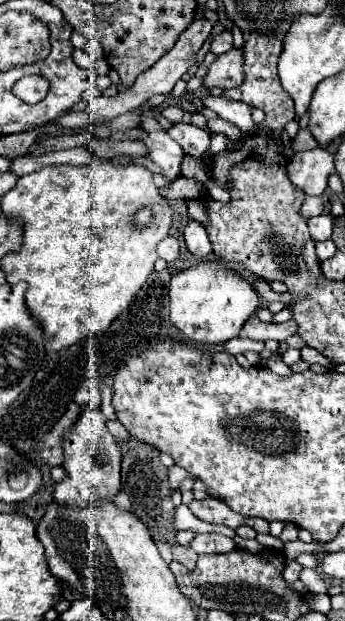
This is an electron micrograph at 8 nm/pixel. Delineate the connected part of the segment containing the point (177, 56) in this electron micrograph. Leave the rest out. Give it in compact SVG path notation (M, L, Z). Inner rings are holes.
M194 21L186 31L182 31L182 35L178 37L178 41L176 41L176 45L172 47L172 51L166 53L166 55L164 55L156 65L152 65L148 71L144 71L142 75L138 75L138 79L136 79L136 83L134 83L132 87L120 91L120 93L114 95L114 97L104 97L104 95L96 97L94 101L88 103L86 111L88 111L94 119L116 117L116 115L122 115L122 113L128 113L128 111L136 109L138 105L142 105L146 99L150 99L150 97L156 95L156 93L164 93L164 95L170 93L170 91L174 89L176 81L178 81L184 73L188 73L188 69L196 63L196 53L198 53L198 49L202 47L202 43L208 39L210 31L212 31L212 23L210 23L210 21Z

